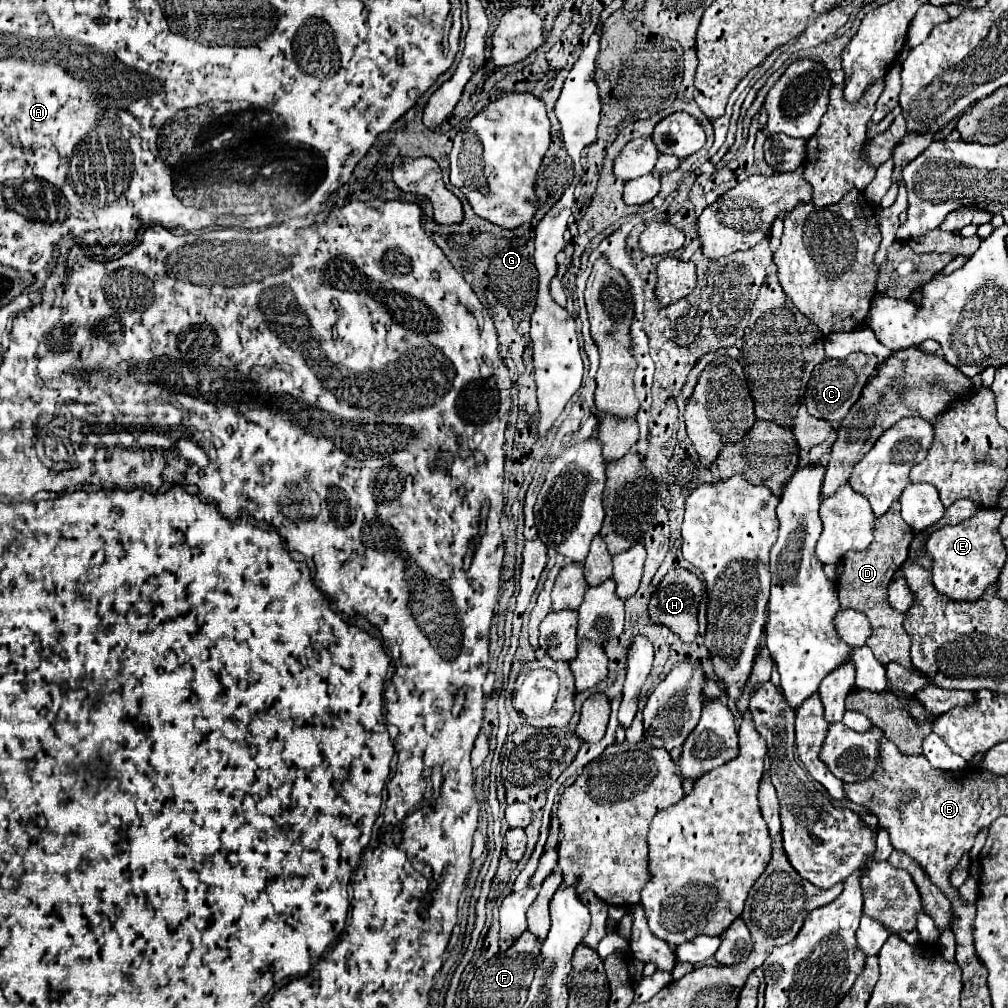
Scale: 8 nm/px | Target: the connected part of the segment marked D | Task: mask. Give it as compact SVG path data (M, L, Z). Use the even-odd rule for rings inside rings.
M893 502L893 506L883 516L877 518L877 522L875 522L875 540L871 542L871 546L867 550L863 550L863 552L845 554L845 558L843 558L845 572L837 580L841 610L847 610L847 608L861 610L869 618L871 636L869 636L867 646L873 650L875 658L881 664L897 662L907 670L915 670L915 668L913 668L911 656L909 656L909 648L911 648L909 634L903 628L905 616L901 612L897 612L895 608L891 608L891 604L887 600L887 584L889 584L891 576L907 560L907 548L909 548L911 540L913 540L913 530L901 518L899 502Z

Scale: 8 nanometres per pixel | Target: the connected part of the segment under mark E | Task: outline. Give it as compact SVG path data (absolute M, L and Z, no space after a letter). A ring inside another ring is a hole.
M981 510L973 518L957 526L943 526L929 536L927 552L935 560L933 584L941 594L957 602L977 602L987 586L999 578L1005 564L1005 546L997 532L1001 518L1001 510Z

